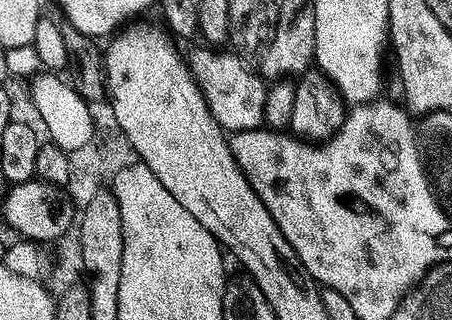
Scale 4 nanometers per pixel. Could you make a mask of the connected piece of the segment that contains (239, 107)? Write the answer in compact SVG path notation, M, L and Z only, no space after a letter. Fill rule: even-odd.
M222 47L201 48L192 50L190 54L187 52L184 60L190 66L190 74L200 87L218 124L230 133L259 128L263 124L267 82L255 70L254 74L237 52L225 53L226 49Z

